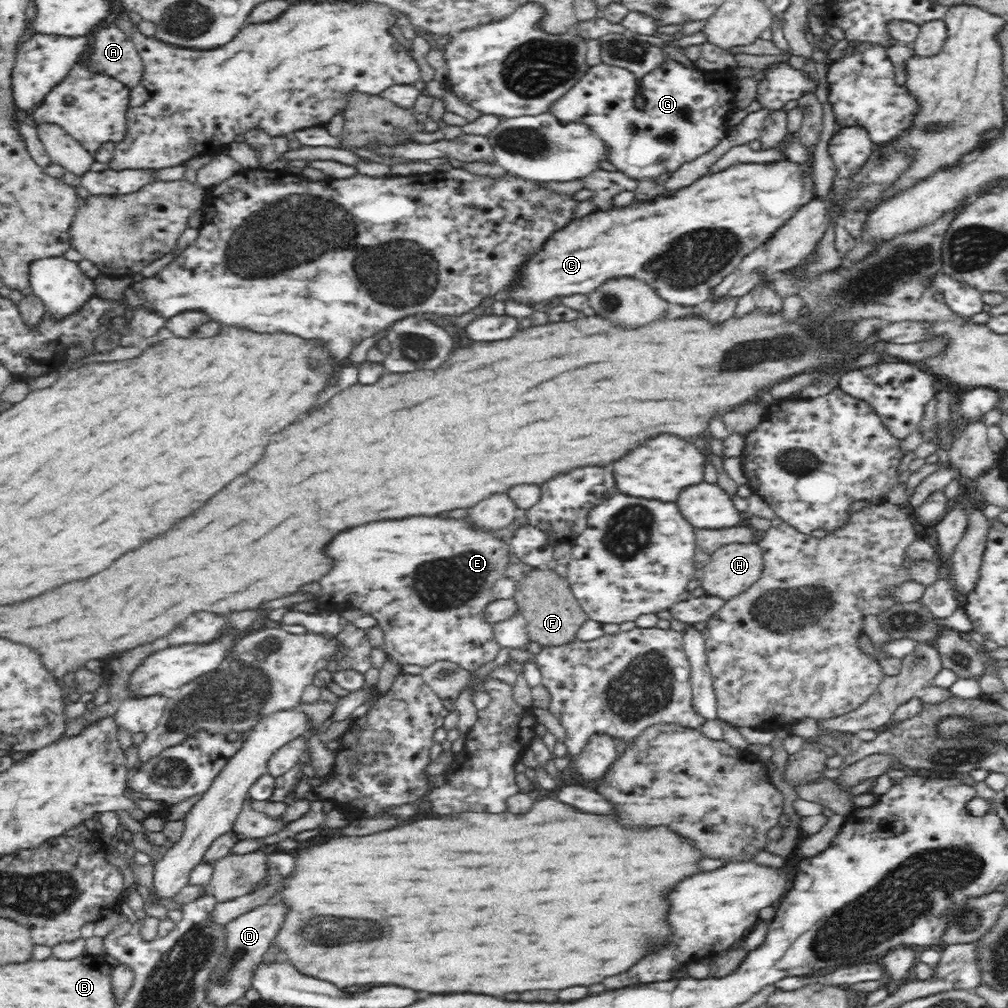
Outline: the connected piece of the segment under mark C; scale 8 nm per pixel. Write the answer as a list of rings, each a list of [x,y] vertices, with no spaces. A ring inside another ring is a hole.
[[[789,159],[774,164],[734,164],[724,172],[700,178],[688,188],[667,192],[668,196],[658,195],[647,201],[637,201],[636,206],[624,205],[624,208],[611,205],[608,210],[572,220],[565,228],[554,232],[540,250],[524,259],[514,280],[504,289],[512,302],[545,304],[562,296],[590,294],[614,278],[634,276],[656,290],[666,302],[686,306],[708,302],[713,299],[716,286],[728,279],[744,256],[764,244],[800,206],[814,198],[813,178],[811,174],[803,174],[799,166]]]

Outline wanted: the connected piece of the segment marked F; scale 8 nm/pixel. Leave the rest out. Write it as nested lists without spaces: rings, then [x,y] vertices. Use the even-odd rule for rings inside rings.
[[[545,567],[537,568],[518,581],[514,598],[517,607],[520,607],[527,618],[526,630],[536,648],[571,643],[582,624],[589,619],[574,596],[570,583],[564,577],[558,576],[554,570]]]

